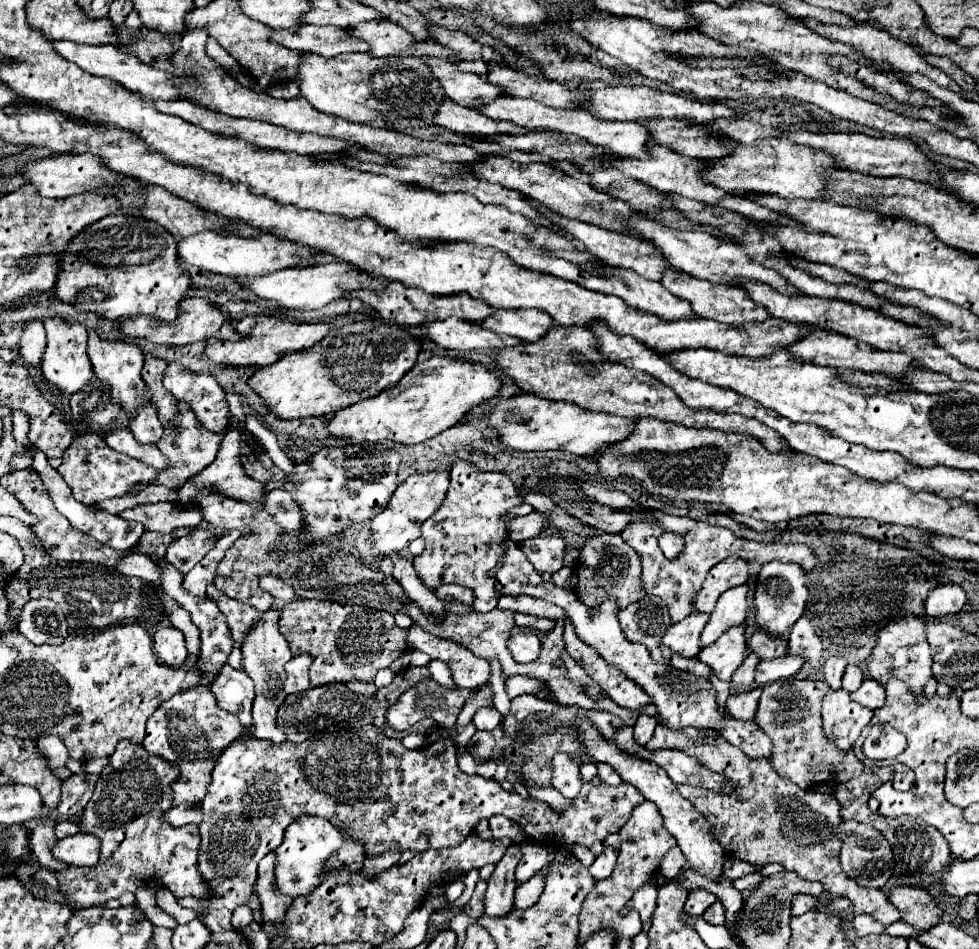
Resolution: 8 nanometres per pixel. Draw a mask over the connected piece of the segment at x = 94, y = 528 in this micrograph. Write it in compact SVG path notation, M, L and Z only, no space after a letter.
M33 447L31 451L33 451L33 469L35 469L35 471L39 473L39 477L43 479L45 489L47 489L51 501L55 503L57 511L63 513L63 515L71 521L71 525L75 525L75 529L79 529L79 531L83 531L83 533L95 537L99 543L103 543L103 545L107 545L107 547L111 547L111 549L115 549L115 551L131 551L131 549L135 549L135 547L139 545L139 539L141 539L141 535L143 535L143 531L145 531L143 525L139 525L139 523L135 523L135 521L125 521L125 519L121 519L119 515L111 515L111 513L107 513L107 511L97 511L97 509L93 509L93 507L87 507L87 505L75 501L73 495L71 495L69 485L63 481L63 477L57 473L57 469L53 469L53 467L49 465L45 453L39 451L39 449L35 449L35 447Z

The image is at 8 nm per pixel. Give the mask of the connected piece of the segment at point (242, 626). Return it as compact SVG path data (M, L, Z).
M215 585L207 587L207 595L211 595L215 599L215 603L219 605L219 609L223 611L223 615L227 617L227 625L231 629L231 637L237 645L243 643L245 635L249 633L251 625L261 617L261 613L257 609L253 609L251 605L239 603L231 597L227 597L225 593L221 593Z

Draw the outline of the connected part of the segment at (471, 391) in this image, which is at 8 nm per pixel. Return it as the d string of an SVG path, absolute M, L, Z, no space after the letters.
M433 355L415 367L391 389L379 393L379 397L359 401L351 409L341 409L329 423L333 437L345 437L351 443L379 443L391 439L397 443L421 443L431 439L449 427L457 425L475 405L497 397L501 379L481 363L473 363L459 357Z

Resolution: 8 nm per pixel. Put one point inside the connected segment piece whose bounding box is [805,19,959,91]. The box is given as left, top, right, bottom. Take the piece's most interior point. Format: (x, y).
(876, 42)

